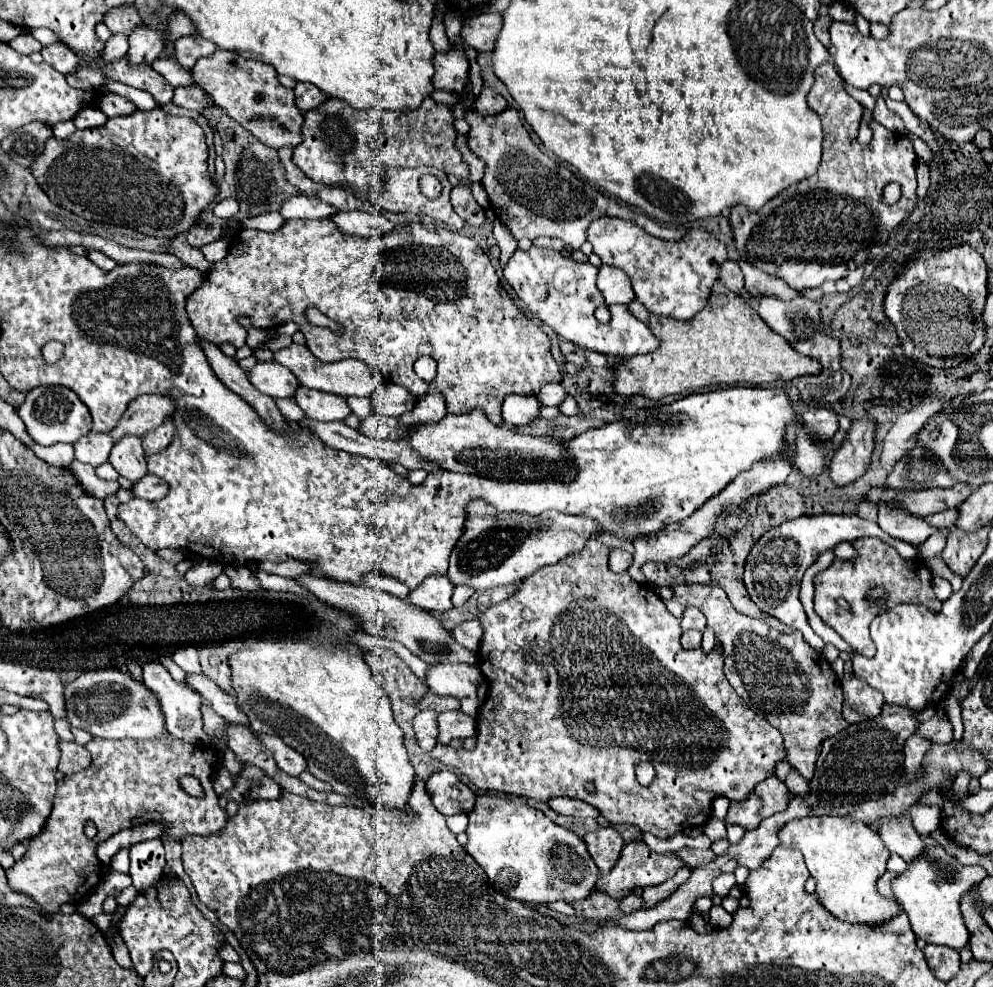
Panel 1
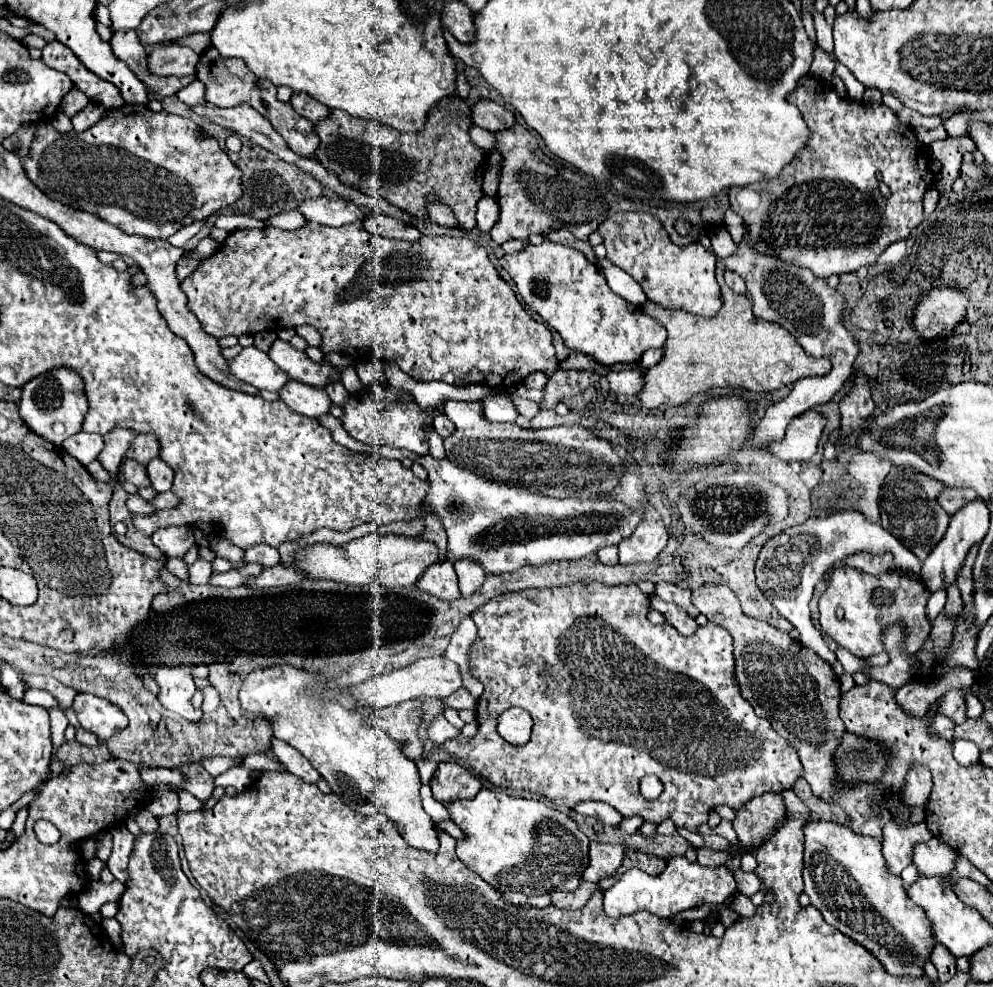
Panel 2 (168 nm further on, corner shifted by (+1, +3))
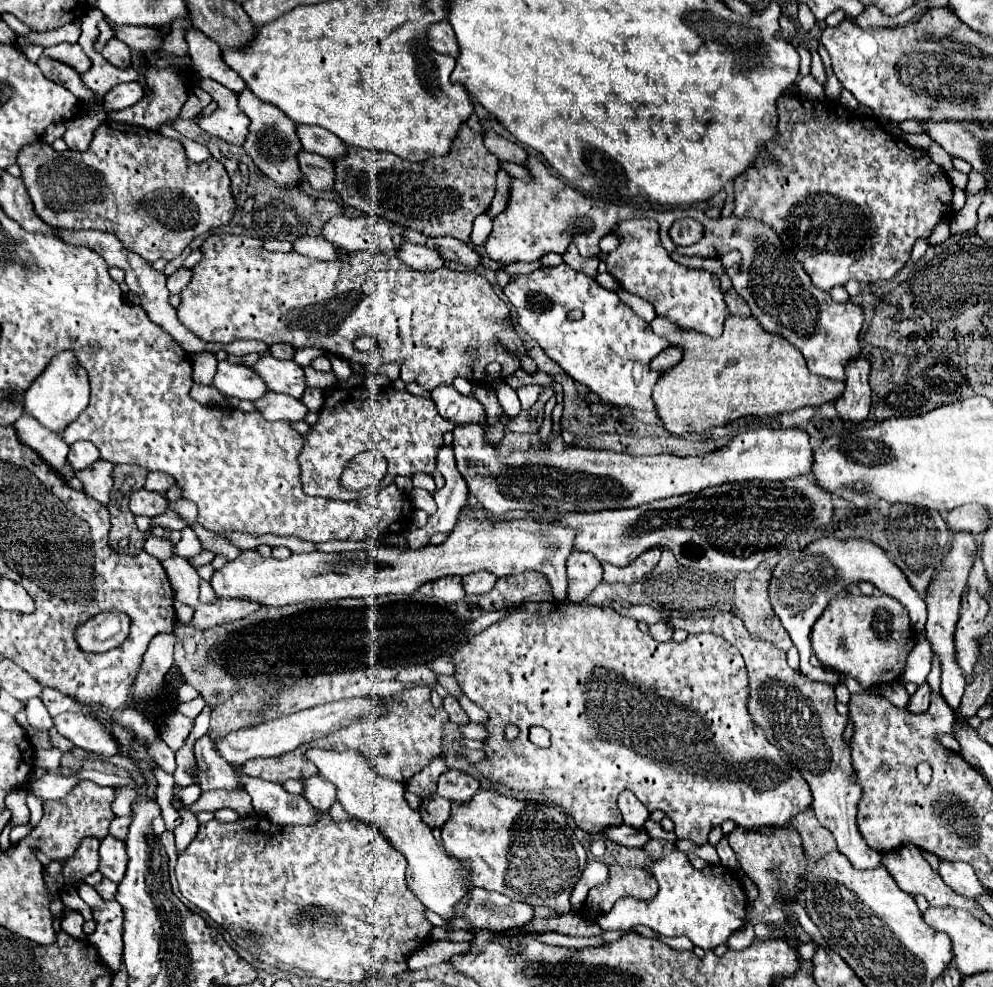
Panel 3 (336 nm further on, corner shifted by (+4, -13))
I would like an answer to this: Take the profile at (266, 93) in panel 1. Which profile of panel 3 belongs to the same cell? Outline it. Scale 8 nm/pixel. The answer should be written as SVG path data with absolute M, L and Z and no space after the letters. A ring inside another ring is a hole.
M303 150L299 154L299 166L301 166L303 176L311 184L311 188L317 188L317 190L323 190L323 192L333 190L335 168L333 168L331 160Z

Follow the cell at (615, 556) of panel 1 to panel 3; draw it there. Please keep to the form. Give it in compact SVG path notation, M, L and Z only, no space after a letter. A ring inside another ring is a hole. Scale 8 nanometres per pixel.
M571 552L567 558L567 578L569 578L569 600L573 604L581 604L593 588L601 582L603 568L595 556L587 552Z

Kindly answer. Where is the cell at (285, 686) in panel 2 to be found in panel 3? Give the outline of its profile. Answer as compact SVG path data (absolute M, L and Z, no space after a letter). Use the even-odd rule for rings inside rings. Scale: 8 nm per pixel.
M309 750L307 758L319 768L319 776L331 780L337 786L337 800L343 808L364 823L381 832L391 846L397 848L407 858L407 886L421 900L421 904L437 912L445 922L455 916L455 904L471 890L471 880L467 870L435 842L431 828L421 820L417 810L411 810L403 798L405 784L379 776L365 756L353 750L333 752L333 750Z

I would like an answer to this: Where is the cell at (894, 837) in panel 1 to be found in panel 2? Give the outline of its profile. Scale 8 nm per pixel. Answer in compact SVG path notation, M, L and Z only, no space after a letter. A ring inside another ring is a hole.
M938 838L914 846L912 862L922 876L946 876L954 870L956 852Z

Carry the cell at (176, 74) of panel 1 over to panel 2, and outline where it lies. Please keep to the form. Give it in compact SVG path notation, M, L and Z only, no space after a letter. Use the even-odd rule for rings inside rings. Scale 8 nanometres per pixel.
M194 80L194 82L190 82L190 86L186 86L184 90L180 90L176 96L182 102L186 102L188 106L200 104L200 102L204 102L204 86L202 86L200 80Z

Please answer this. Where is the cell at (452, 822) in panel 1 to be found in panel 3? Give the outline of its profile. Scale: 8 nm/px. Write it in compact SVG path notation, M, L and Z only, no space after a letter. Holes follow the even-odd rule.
M433 794L423 802L419 812L423 816L423 822L427 822L431 828L439 828L449 818L449 808L451 808L451 802L447 798Z

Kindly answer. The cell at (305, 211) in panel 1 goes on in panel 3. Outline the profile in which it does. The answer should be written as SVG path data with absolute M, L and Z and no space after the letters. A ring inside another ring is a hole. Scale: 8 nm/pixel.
M337 216L323 228L323 238L347 252L389 252L395 254L403 244L405 228L381 216Z

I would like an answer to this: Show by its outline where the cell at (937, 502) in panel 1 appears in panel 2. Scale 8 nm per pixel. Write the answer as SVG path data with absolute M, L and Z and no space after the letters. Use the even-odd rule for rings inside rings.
M944 488L938 494L938 504L952 516L954 512L958 512L964 504L976 500L976 492L974 490L966 490L966 488Z

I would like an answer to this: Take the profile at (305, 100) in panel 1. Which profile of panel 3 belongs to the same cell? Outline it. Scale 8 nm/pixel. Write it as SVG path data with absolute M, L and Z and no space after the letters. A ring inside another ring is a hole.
M297 126L297 134L301 138L303 148L311 154L319 154L333 162L347 156L347 146L335 134L319 126Z

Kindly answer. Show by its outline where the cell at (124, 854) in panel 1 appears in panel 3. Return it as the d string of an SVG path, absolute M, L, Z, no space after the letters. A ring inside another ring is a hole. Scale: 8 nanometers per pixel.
M93 836L85 838L79 844L75 854L63 864L63 878L65 878L67 884L75 886L85 876L89 876L89 874L93 874L97 870L97 864L99 864L97 850L99 850L99 840L93 838Z

